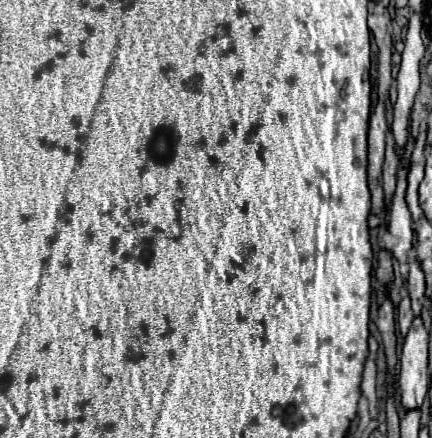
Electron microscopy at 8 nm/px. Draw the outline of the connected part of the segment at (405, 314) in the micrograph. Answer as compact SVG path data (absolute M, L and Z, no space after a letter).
M402 296L400 304L398 304L398 328L400 328L400 336L402 338L406 336L412 320L414 320L414 314L410 310L410 298L408 296Z

